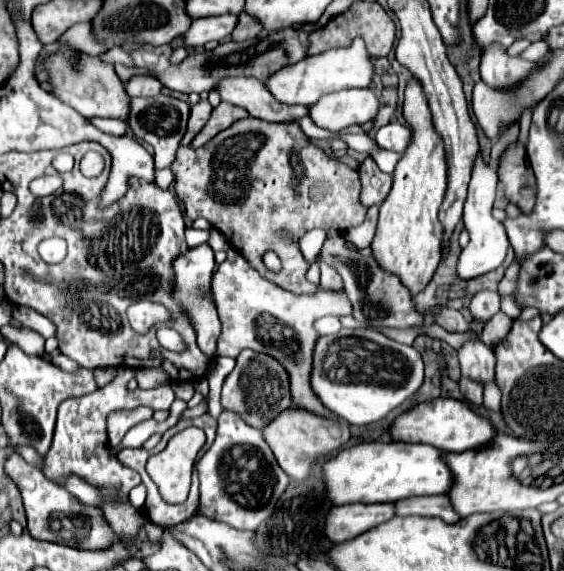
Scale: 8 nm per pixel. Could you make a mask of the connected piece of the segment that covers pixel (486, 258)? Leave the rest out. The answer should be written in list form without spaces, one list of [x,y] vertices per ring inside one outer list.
[[[478,152],[476,162],[472,164],[472,180],[468,186],[468,196],[464,202],[464,226],[468,228],[470,234],[470,242],[466,248],[462,248],[462,254],[458,258],[458,278],[462,280],[470,280],[470,278],[478,278],[490,270],[496,270],[508,252],[508,236],[504,226],[492,218],[492,202],[494,202],[494,192],[496,192],[496,184],[498,184],[498,176],[496,176],[496,168],[492,168],[490,164],[486,164],[482,160],[482,154]]]

